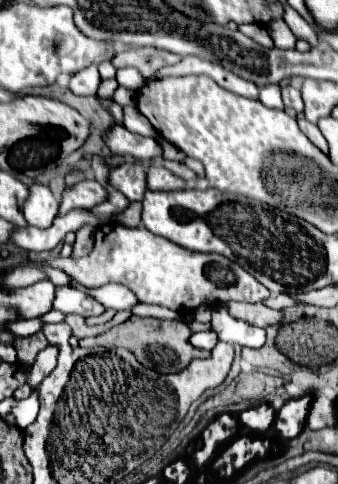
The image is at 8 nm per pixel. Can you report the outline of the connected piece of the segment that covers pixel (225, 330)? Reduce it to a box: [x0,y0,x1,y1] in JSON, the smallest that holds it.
[212,307,266,349]

